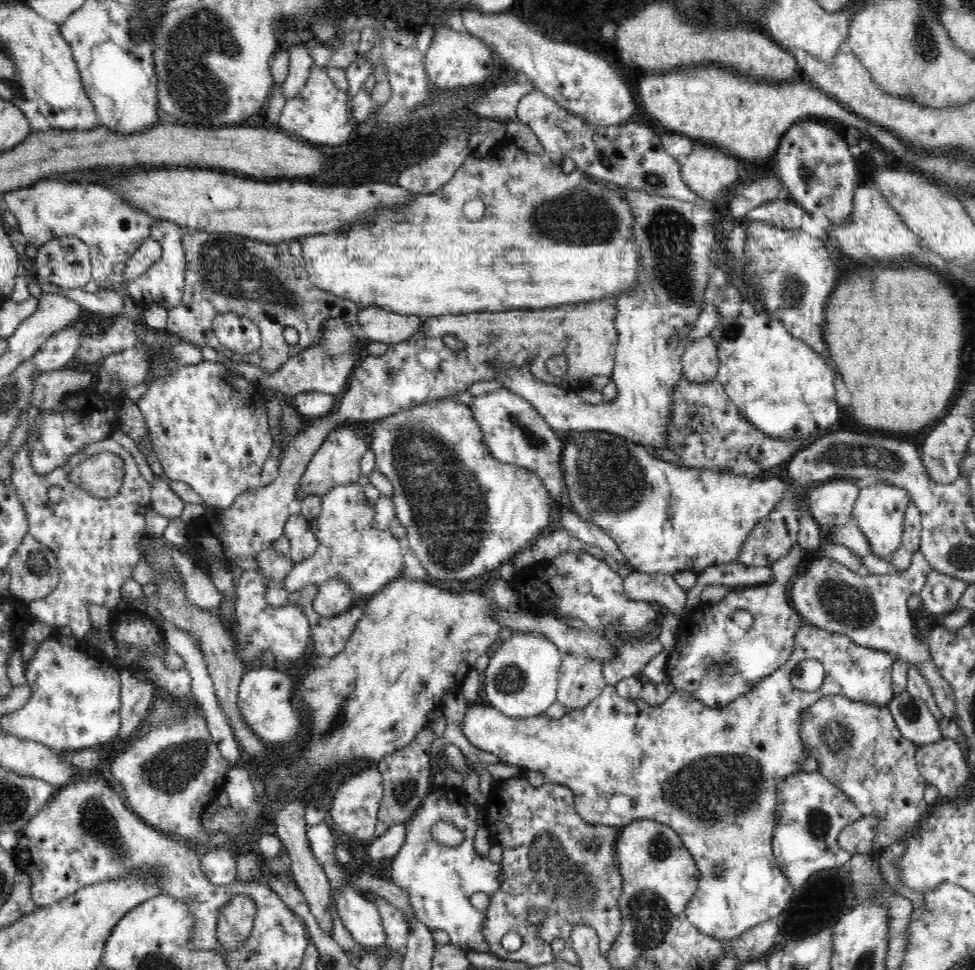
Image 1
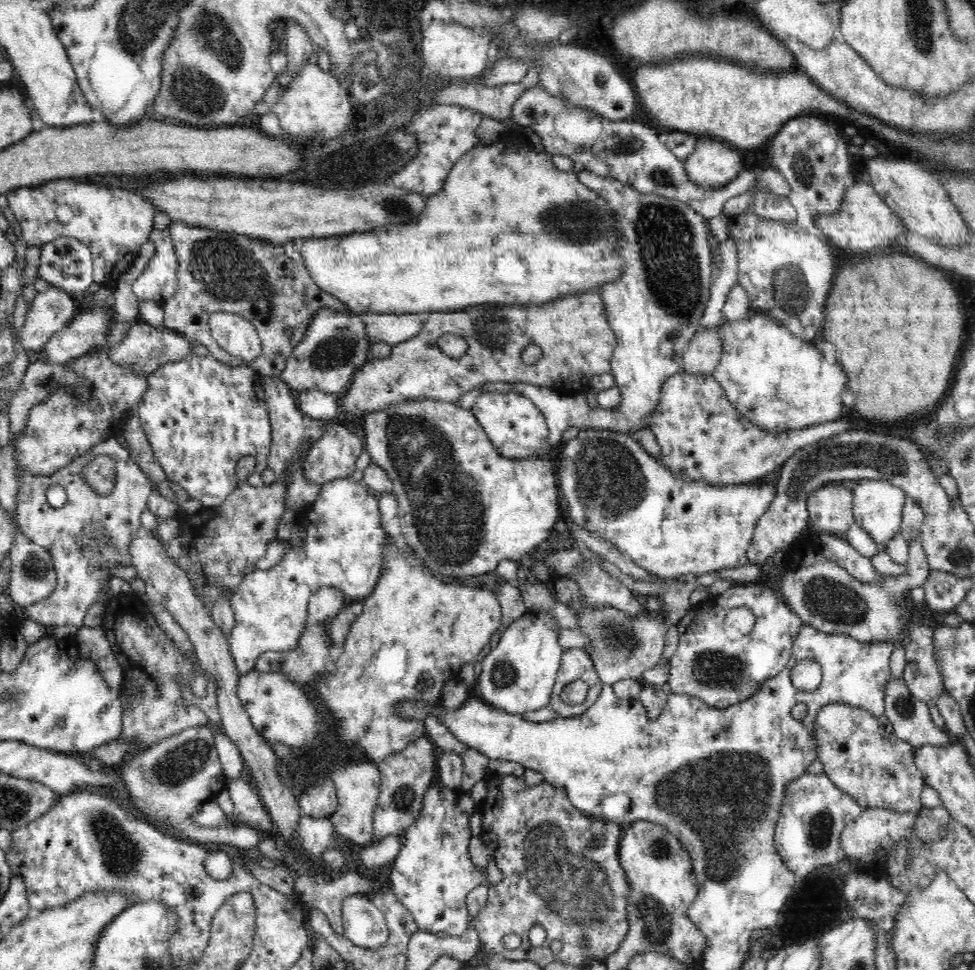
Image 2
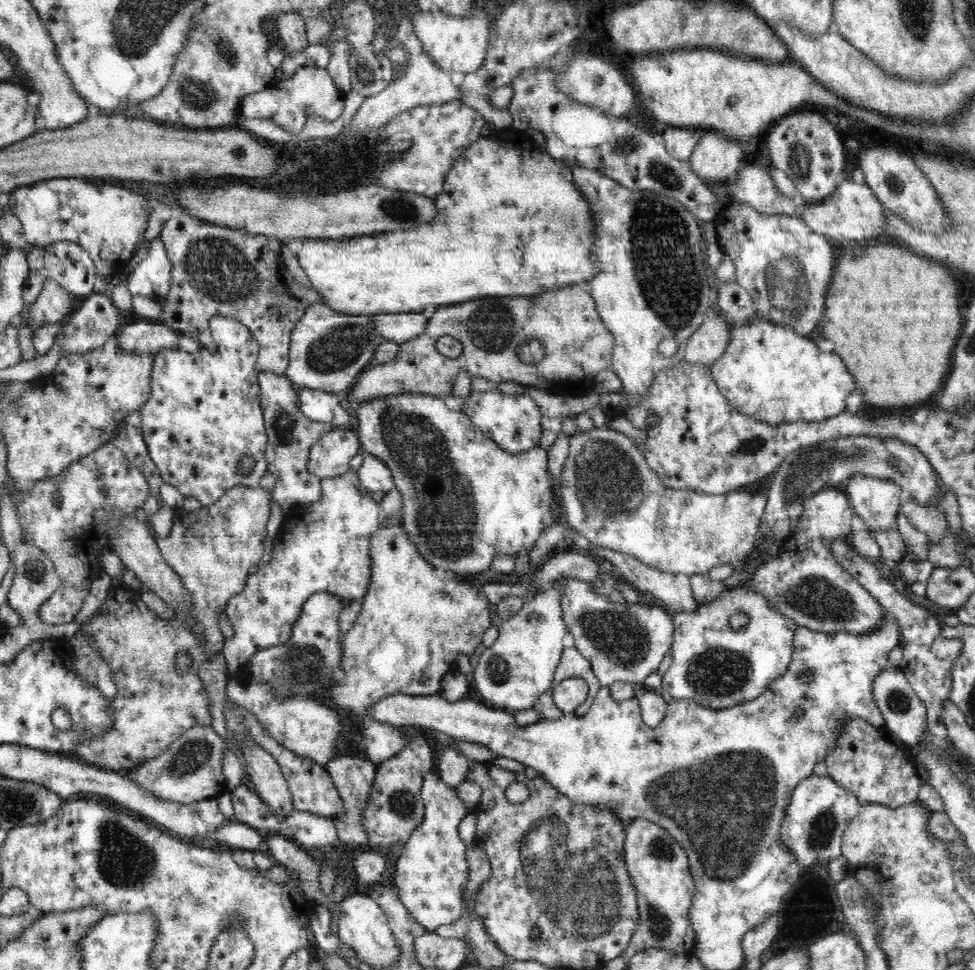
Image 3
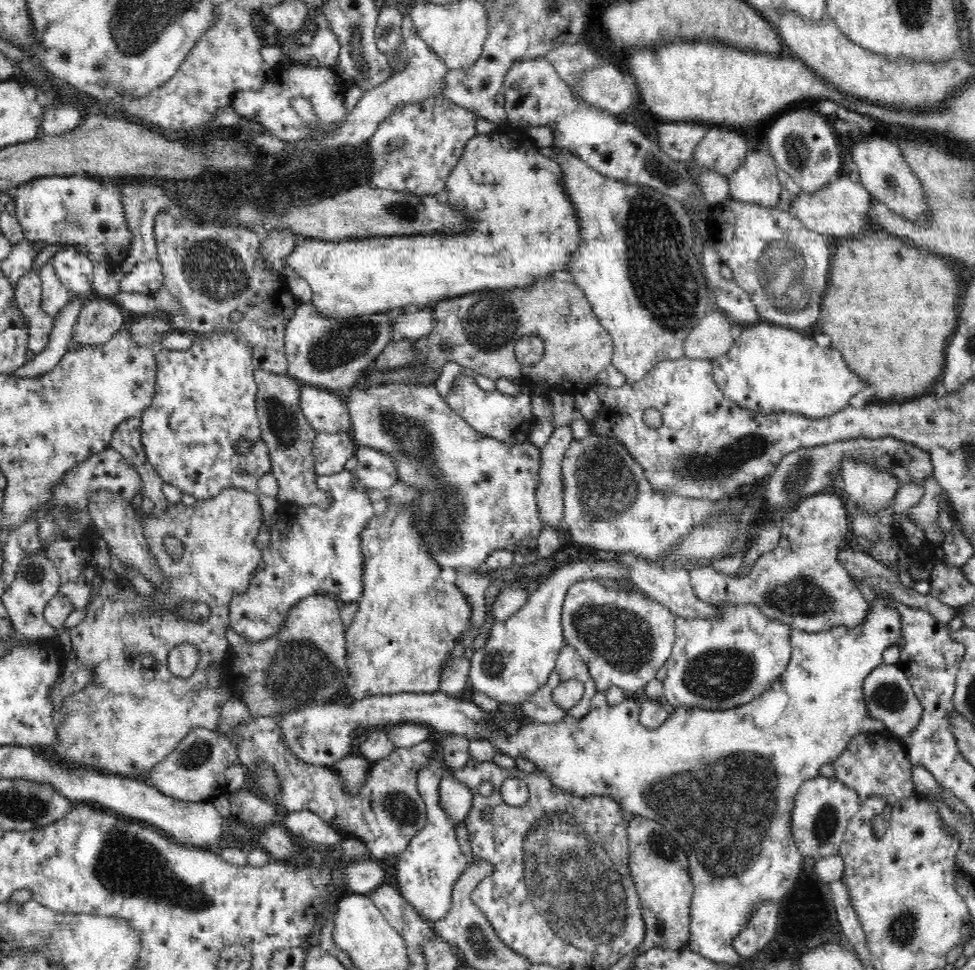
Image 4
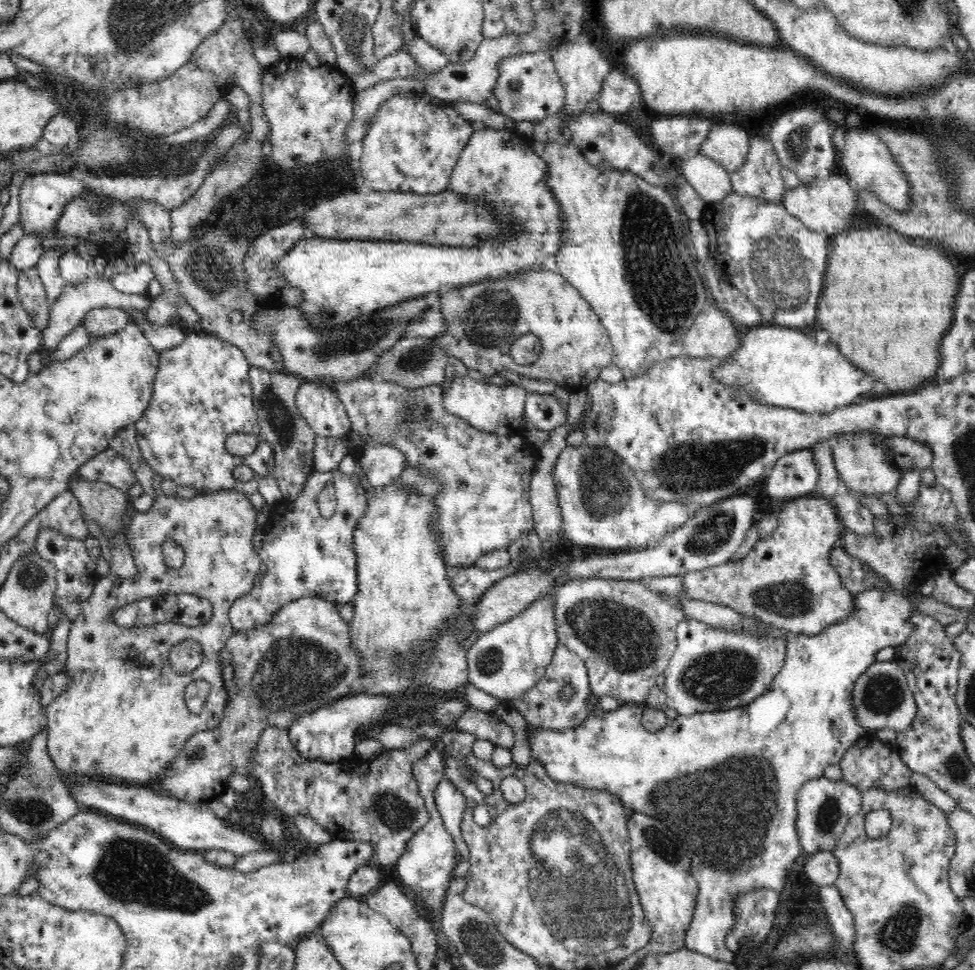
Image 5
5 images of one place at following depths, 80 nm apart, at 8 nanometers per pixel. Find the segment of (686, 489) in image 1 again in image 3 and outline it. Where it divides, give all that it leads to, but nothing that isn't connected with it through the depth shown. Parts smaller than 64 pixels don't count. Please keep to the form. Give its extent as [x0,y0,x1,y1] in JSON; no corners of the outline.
[560,428,767,577]

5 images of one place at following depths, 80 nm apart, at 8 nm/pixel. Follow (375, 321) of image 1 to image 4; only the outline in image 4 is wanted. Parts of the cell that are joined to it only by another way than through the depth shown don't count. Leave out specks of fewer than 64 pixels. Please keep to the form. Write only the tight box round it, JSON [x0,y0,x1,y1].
[391,302,434,342]

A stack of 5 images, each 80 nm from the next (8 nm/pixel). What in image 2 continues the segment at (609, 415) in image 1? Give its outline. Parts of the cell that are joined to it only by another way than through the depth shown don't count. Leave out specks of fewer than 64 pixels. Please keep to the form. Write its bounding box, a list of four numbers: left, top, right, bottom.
[512,171,716,446]

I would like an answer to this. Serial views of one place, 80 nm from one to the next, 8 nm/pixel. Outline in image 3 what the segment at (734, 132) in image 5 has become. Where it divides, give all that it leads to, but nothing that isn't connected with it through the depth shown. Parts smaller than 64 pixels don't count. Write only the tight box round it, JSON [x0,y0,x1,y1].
[687,131,745,183]

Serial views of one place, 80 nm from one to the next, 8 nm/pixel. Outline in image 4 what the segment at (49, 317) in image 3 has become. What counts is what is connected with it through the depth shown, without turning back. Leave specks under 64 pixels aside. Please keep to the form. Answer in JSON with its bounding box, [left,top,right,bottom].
[38,259,71,318]

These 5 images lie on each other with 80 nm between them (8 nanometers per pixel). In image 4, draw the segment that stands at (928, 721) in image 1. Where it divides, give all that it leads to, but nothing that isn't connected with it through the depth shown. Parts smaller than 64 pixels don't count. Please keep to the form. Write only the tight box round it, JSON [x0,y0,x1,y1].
[862,663,923,738]

